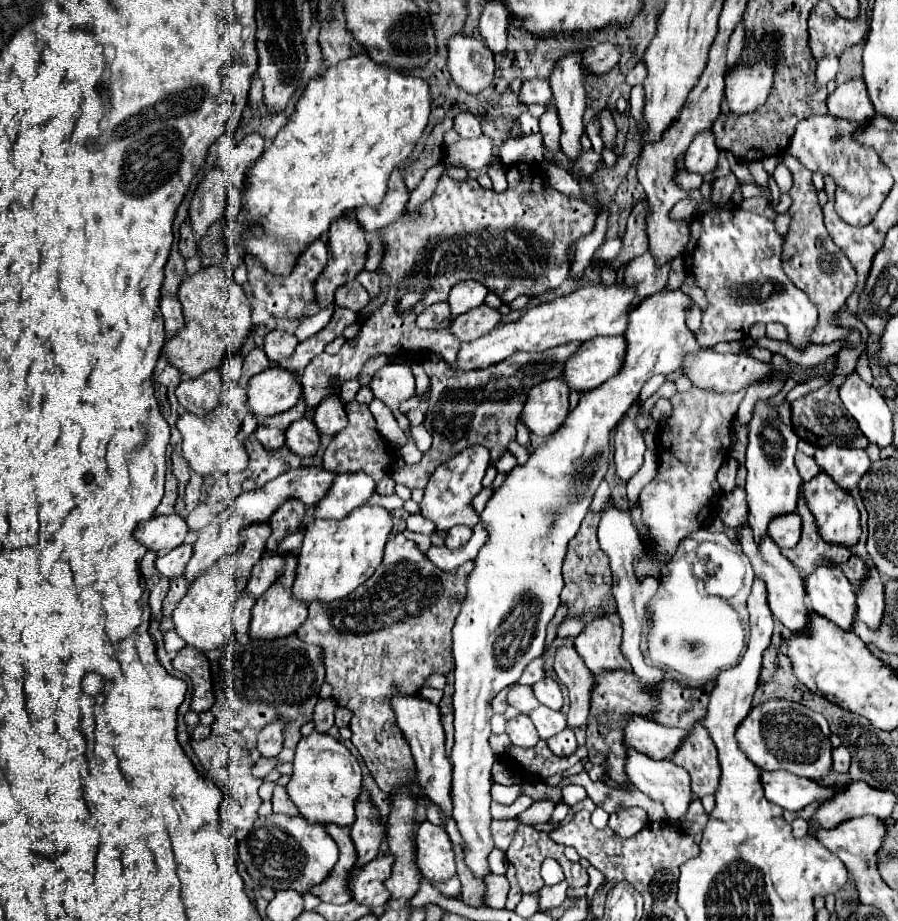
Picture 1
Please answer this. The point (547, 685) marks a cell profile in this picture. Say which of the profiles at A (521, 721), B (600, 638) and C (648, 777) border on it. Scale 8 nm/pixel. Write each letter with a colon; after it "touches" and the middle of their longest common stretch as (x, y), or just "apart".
A: apart
B: apart
C: apart

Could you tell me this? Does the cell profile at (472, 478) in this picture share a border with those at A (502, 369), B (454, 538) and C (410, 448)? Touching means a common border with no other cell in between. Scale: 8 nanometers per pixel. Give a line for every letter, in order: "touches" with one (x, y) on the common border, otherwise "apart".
A: touches (456, 453)
B: touches (461, 524)
C: apart

